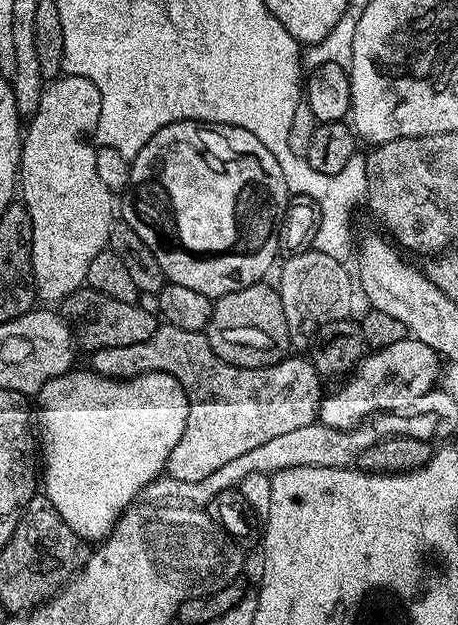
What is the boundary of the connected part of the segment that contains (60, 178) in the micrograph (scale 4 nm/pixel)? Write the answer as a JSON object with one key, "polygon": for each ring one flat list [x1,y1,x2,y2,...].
{"polygon":[[63,74,61,77,53,80,43,90,40,97,40,105,36,113,29,120,30,128,27,126,24,131,22,140,22,157,20,160,20,199,26,204,28,213,32,217,32,245,31,245,31,273,33,275,33,288,39,300,47,299,47,304,54,305,54,302,65,300,66,296,73,291,79,290,86,282,88,265,98,253,110,242,110,225,116,219,116,195,115,192,109,191,104,181,100,181,98,176,98,151,92,142,94,130,98,127,100,121,100,109,102,108,102,94,96,89,92,81,88,81,79,75]]}

